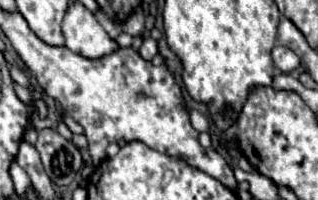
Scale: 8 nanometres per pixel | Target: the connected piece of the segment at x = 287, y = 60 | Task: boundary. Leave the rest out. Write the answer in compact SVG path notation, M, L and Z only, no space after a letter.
M277 45L277 47L273 49L273 63L275 63L275 67L277 67L279 71L291 73L291 71L295 71L295 69L301 65L301 59L299 59L291 49Z

